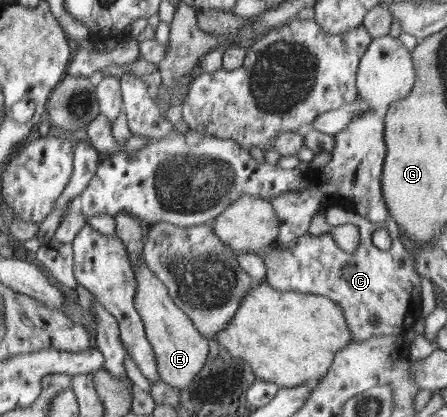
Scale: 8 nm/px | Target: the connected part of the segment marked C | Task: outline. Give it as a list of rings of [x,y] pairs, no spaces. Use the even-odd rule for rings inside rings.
[[[331,208],[324,210],[329,226],[355,224],[359,227],[360,244],[353,253],[337,247],[331,232],[321,236],[305,235],[291,248],[279,248],[276,242],[261,253],[266,268],[264,282],[279,290],[312,295],[327,296],[335,301],[347,321],[353,341],[363,341],[374,336],[401,335],[411,329],[421,318],[421,279],[414,269],[414,260],[400,236],[400,230],[393,219],[373,223],[355,212]],[[377,228],[385,228],[391,235],[389,250],[377,249],[372,242]],[[370,318],[377,318],[379,325],[373,325]]]

